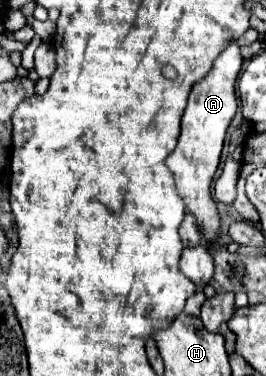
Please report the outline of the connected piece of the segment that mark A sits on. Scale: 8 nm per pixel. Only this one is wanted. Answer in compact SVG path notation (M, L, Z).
M230 40L228 46L220 52L220 56L214 60L212 70L192 88L186 112L182 116L182 132L178 138L178 146L166 160L168 168L174 172L176 188L184 198L188 212L192 212L198 218L198 224L208 240L212 240L220 228L216 202L212 200L212 194L210 194L210 184L218 170L226 130L238 108L234 84L242 68L242 62L244 58L240 54L238 40Z

